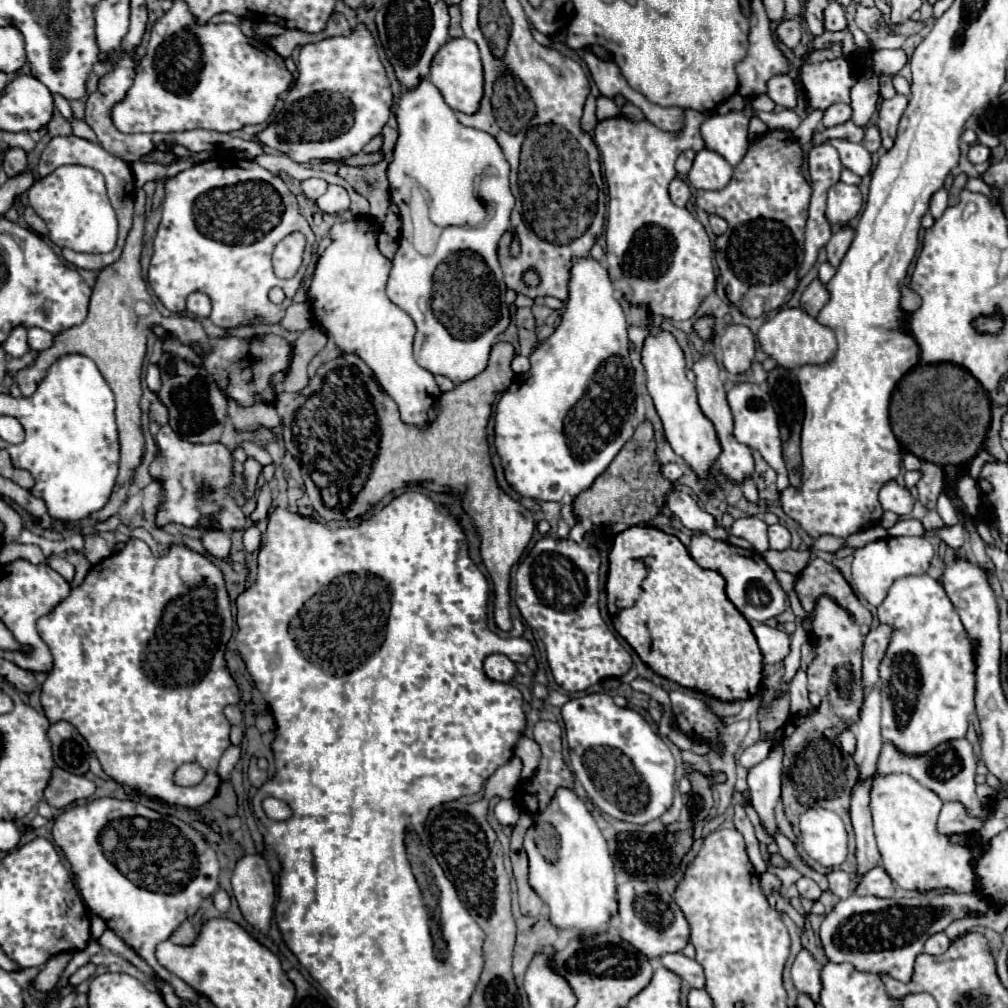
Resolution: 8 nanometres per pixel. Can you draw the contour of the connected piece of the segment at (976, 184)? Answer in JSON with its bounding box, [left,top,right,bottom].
[966,178,997,203]

